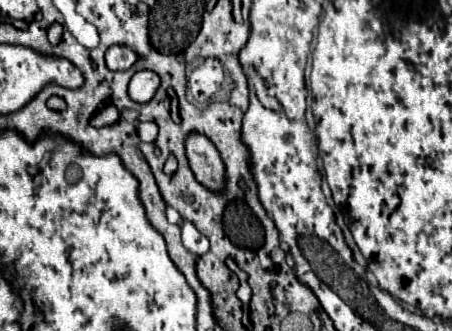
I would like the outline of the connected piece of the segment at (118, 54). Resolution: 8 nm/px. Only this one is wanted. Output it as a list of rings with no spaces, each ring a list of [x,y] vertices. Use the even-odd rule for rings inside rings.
[[[115,46],[115,70],[129,70],[137,60],[135,52],[127,46]]]

